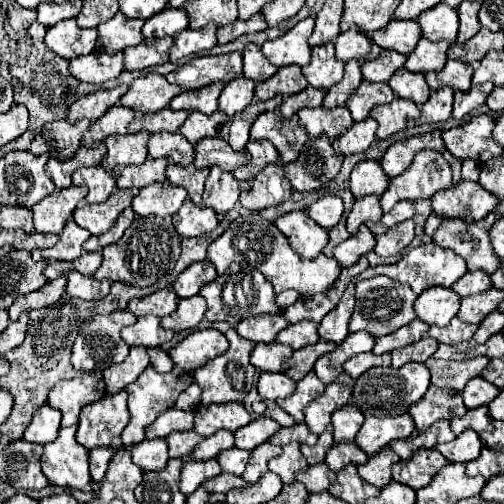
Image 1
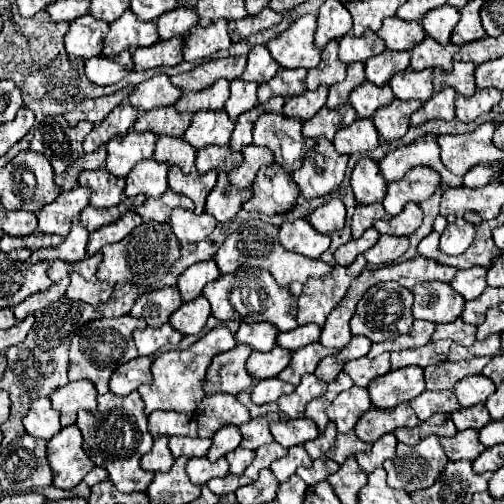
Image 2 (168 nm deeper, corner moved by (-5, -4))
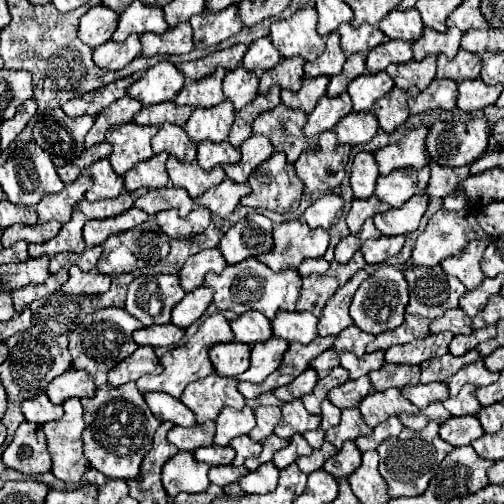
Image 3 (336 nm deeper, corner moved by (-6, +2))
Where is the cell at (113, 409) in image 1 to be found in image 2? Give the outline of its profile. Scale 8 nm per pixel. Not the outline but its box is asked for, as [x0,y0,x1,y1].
[77,392,153,492]

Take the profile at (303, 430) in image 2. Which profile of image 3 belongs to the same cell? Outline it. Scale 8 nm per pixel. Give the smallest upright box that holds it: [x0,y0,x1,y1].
[274,400,320,440]

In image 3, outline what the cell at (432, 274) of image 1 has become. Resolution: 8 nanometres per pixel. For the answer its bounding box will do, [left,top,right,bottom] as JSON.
[318,270,366,336]

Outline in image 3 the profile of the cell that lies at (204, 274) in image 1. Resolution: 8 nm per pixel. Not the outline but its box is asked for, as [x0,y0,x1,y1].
[180,248,226,292]

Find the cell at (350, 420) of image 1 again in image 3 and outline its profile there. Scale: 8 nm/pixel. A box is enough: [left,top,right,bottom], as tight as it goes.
[328,376,370,410]

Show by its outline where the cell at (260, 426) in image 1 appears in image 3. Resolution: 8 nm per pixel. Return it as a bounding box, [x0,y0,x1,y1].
[248,406,280,442]

